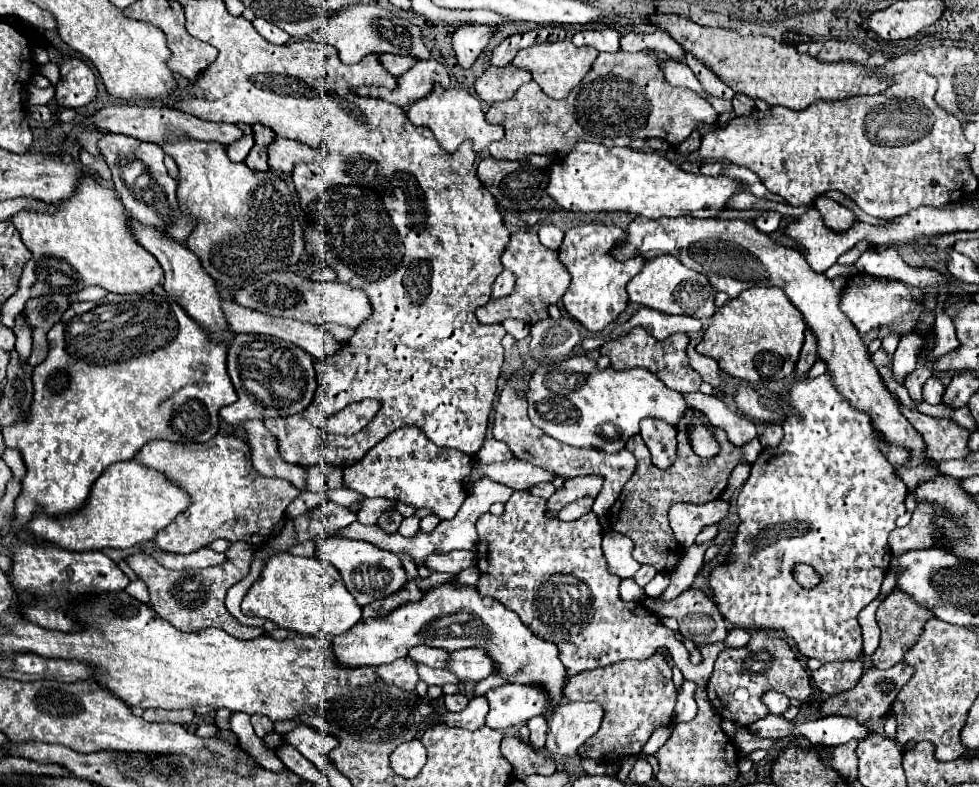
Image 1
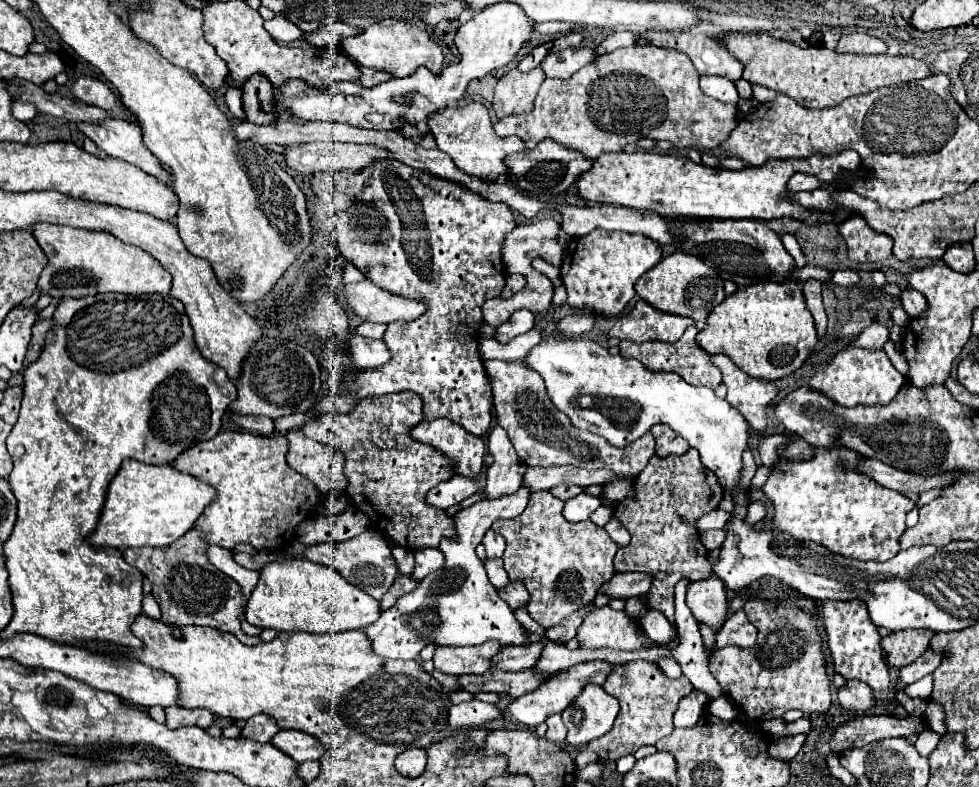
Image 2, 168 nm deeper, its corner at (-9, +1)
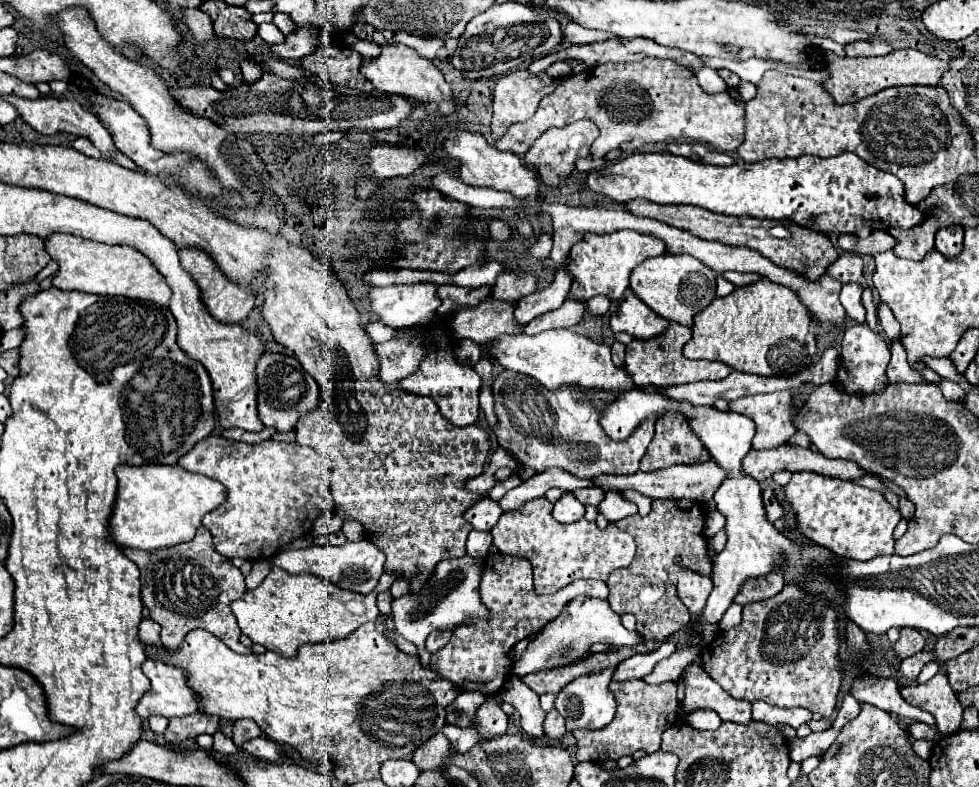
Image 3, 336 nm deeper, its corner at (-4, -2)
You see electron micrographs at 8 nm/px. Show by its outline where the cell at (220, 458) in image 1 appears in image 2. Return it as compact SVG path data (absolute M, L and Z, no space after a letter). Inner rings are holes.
M219 432L215 438L211 438L211 440L205 440L205 442L199 442L197 446L193 446L193 448L189 448L189 450L185 450L183 454L179 454L173 462L169 462L175 470L179 470L179 472L185 472L185 474L191 474L191 476L195 476L197 480L203 480L203 482L207 482L209 486L215 486L215 490L217 490L217 494L215 494L215 498L213 498L213 502L203 510L203 514L197 518L197 522L195 522L195 526L193 526L193 530L197 530L197 532L201 532L203 534L203 540L207 542L207 544L217 544L217 546L221 546L221 548L233 548L235 544L239 544L239 542L247 542L247 544L251 544L255 550L263 550L263 548L277 548L277 550L285 550L289 544L291 544L291 540L293 540L293 534L295 534L295 528L297 528L297 524L299 522L303 522L307 516L309 516L309 512L311 512L311 508L319 502L319 495L330 495L334 494L334 492L327 492L327 494L323 494L321 490L317 490L315 486L313 486L313 482L309 482L305 476L301 476L299 472L295 472L287 462L285 462L285 454L287 454L287 440L285 440L285 436L279 436L279 434L275 434L275 436L271 436L271 438L265 438L265 436L259 436L259 434L251 434L251 432Z

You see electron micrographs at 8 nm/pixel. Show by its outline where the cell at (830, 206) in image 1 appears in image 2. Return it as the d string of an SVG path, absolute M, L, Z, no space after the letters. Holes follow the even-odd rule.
M859 216L839 224L839 234L847 242L847 256L855 262L877 262L893 256L893 242L885 234L877 234Z

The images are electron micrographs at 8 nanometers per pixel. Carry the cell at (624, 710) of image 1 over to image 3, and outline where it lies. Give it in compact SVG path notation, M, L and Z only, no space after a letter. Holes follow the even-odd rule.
M640 679L630 681L612 681L610 689L618 701L616 717L610 725L598 731L578 729L572 733L578 745L578 761L600 761L600 759L620 759L624 755L632 755L638 749L646 753L654 753L660 749L662 733L676 725L678 715L678 699L676 699L676 683L660 683L648 685Z

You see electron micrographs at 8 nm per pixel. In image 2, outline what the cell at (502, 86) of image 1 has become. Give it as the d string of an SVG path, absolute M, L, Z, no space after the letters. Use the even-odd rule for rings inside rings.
M539 66L529 72L511 70L505 76L501 76L495 86L495 96L491 102L497 118L531 110L535 94L543 80L545 80L545 74Z

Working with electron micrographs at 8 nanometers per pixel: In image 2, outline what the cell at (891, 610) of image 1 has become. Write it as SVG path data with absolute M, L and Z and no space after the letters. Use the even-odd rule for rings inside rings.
M921 628L891 632L887 638L881 640L881 646L887 654L889 666L901 668L901 666L907 666L913 660L917 660L929 648L929 640L933 634L935 632L921 630Z

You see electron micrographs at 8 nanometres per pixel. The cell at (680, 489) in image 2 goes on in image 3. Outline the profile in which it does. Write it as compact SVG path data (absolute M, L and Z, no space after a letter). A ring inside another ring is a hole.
M654 499L650 515L620 519L618 527L634 537L638 549L632 565L610 573L606 581L610 589L608 601L616 613L632 613L636 617L636 631L644 641L662 643L690 623L690 613L676 595L678 571L688 567L704 577L712 573L712 561L706 553L704 511L700 511L696 501Z

